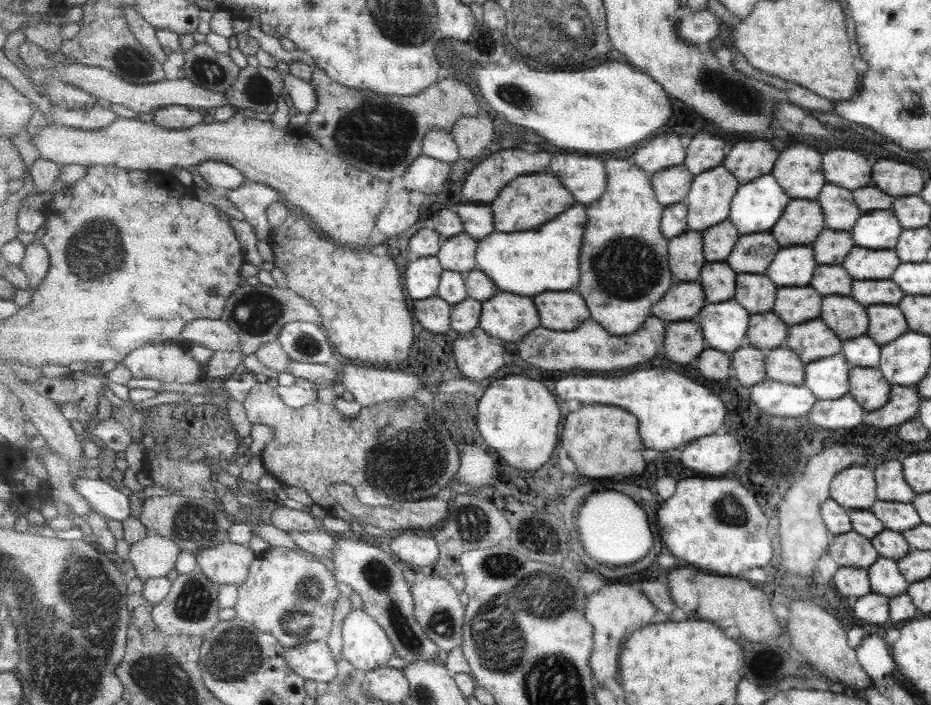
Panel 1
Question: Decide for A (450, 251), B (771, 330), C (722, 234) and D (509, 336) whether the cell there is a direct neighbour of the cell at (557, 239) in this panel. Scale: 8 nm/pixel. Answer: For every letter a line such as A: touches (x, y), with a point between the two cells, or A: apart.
A: touches (476, 253)
B: apart
C: apart
D: touches (516, 293)

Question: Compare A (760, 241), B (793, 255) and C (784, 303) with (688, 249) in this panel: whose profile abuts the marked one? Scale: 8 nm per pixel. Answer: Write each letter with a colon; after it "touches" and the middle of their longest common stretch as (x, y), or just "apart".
A: apart
B: apart
C: apart

